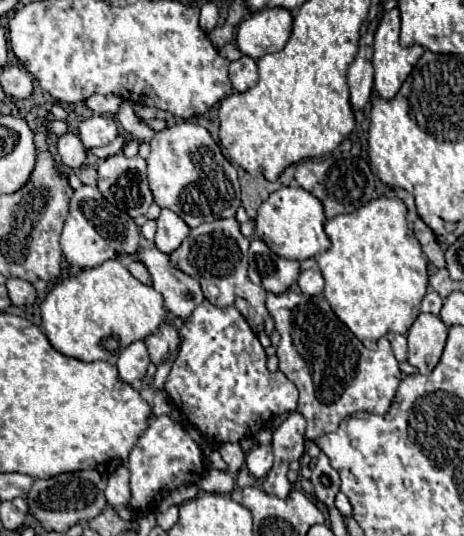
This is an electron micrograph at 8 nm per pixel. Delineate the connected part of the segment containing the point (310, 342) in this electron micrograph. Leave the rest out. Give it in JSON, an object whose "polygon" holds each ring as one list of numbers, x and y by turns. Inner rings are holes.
{"polygon":[[267,293,267,309,271,317,275,319,275,329,281,335,281,343,277,347,277,357,279,357,279,369,295,383,299,389,299,405,297,411,307,419,307,439,317,439,319,435,335,431,339,427,341,419,347,419,359,411,371,411,375,415,383,415,389,411,397,385,401,381,401,371,399,363,391,351,389,341,383,337,379,339,377,351,367,351,363,345,357,343,357,337,337,319,329,303,325,301,323,295,303,295,303,293,281,293,273,295]]}

